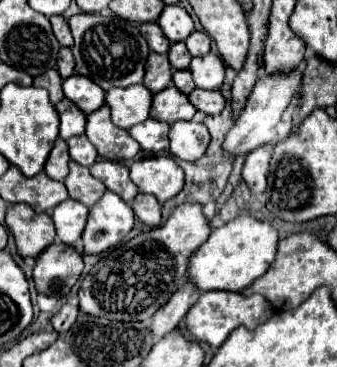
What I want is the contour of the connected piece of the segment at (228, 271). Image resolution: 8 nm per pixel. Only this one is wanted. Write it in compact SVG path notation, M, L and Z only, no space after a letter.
M237 216L225 226L211 232L211 236L191 254L187 276L201 292L209 290L227 290L241 292L259 276L263 276L269 264L275 260L279 234L269 222L261 222L253 216Z

